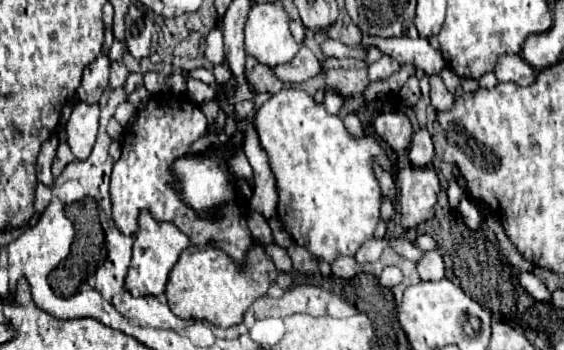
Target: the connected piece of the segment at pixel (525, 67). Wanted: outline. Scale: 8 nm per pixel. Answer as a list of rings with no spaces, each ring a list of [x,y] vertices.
[[[502,56],[496,66],[496,78],[500,82],[514,82],[518,86],[530,86],[536,80],[538,72],[522,60],[522,56]]]

